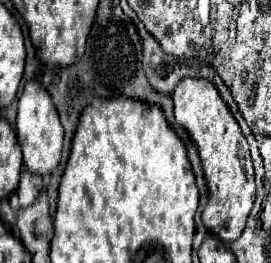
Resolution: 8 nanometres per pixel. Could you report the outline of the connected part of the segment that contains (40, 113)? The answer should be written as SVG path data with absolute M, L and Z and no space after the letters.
M35 80L25 84L25 90L19 98L19 114L17 114L17 140L23 150L23 164L29 172L39 176L49 176L57 170L61 162L63 148L63 126L59 122L59 114L53 106L49 92Z

